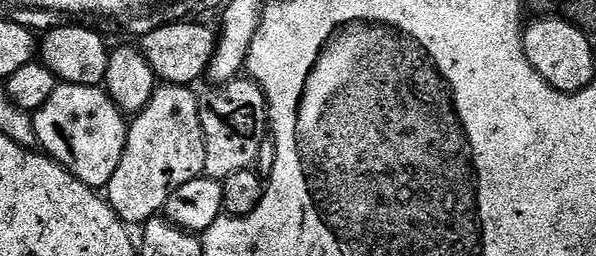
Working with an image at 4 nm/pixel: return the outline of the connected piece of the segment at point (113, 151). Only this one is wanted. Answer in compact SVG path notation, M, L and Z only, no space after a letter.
M59 83L52 91L52 99L36 110L33 119L41 152L63 165L89 189L105 190L112 175L116 175L116 167L120 167L128 128L127 118L112 103L105 88Z

